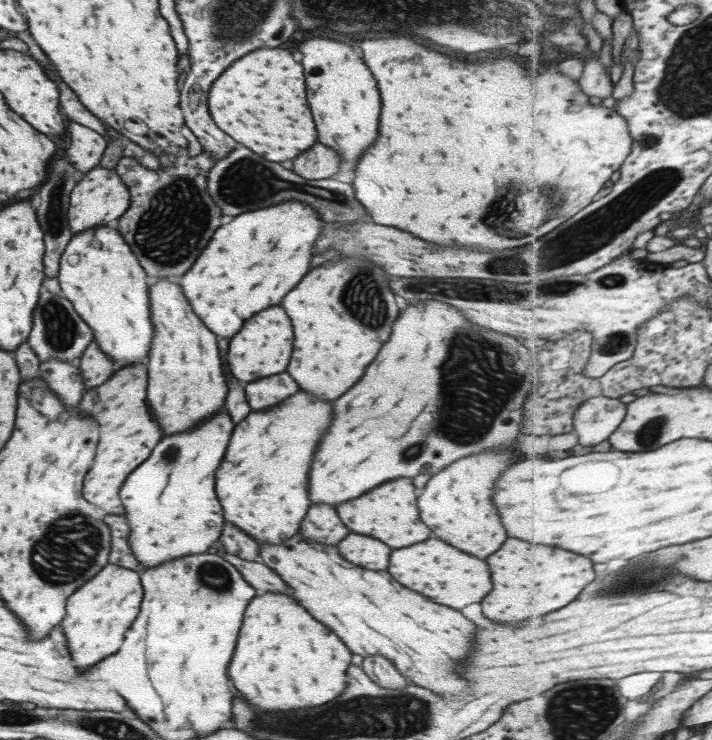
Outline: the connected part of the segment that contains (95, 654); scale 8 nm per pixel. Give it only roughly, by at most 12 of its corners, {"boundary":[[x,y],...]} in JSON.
{"boundary":[[108,562],[66,598],[77,668],[117,652],[140,575]]}

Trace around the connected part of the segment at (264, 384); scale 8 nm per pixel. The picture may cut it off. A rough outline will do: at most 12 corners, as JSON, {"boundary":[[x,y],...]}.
{"boundary":[[285,372],[245,384],[251,410],[269,408],[295,392]]}

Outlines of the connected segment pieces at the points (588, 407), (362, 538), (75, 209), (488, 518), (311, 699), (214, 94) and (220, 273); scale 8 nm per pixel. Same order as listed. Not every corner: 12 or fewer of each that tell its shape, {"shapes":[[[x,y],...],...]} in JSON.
{"shapes":[[[621,400],[581,404],[574,431],[583,446],[609,440],[627,415]],[[349,532],[336,547],[361,568],[383,570],[390,548]],[[97,165],[70,190],[72,236],[114,224],[129,190],[114,168]],[[481,450],[417,493],[421,522],[477,558],[507,538],[491,502],[513,450]],[[289,595],[242,614],[227,674],[255,708],[327,704],[351,652]],[[253,50],[211,84],[215,126],[269,162],[317,134],[301,64]],[[295,200],[220,224],[179,280],[231,338],[305,276],[321,224]]]}

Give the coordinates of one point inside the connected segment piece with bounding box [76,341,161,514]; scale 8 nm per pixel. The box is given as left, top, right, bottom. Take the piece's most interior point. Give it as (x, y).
(127, 433)

